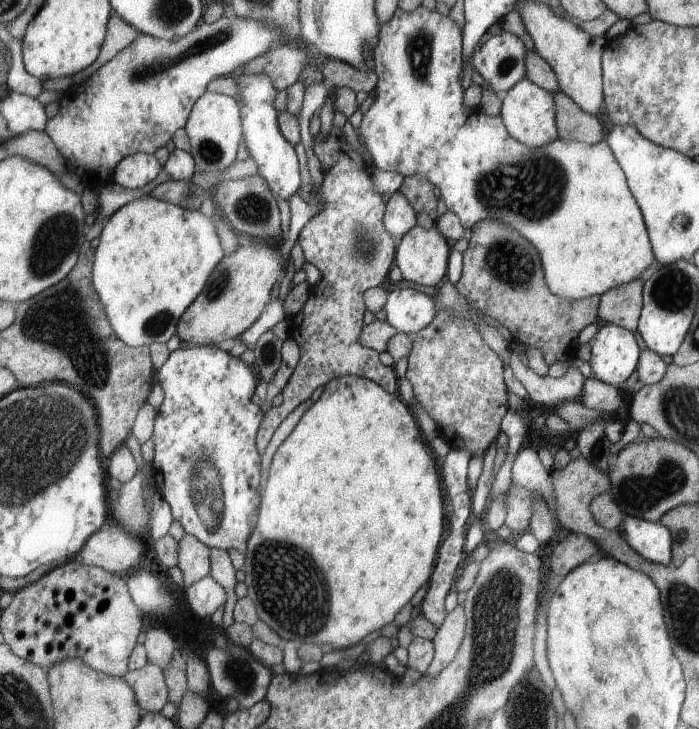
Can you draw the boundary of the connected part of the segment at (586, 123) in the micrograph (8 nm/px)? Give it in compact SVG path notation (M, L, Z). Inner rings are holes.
M561 91L553 94L557 106L557 132L566 141L580 141L593 145L602 141L601 120L584 113L566 94Z

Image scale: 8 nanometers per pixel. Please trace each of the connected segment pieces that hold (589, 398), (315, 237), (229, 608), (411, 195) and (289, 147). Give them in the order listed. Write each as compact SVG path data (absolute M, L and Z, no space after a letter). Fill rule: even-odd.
M589 378L584 384L584 390L581 402L588 408L597 409L604 414L616 414L622 406L620 391L610 384Z
M338 127L326 135L319 133L313 139L313 152L319 161L323 182L319 189L313 190L309 204L318 204L321 210L302 228L298 241L306 262L312 263L320 271L322 280L310 287L310 299L300 313L290 319L290 337L299 344L301 357L283 388L282 404L270 407L262 419L257 440L258 450L262 454L282 420L300 402L308 400L318 386L328 384L333 378L354 375L370 379L393 395L398 388L395 367L384 368L378 358L379 352L364 346L359 337L365 328L362 322L366 314L364 294L366 290L378 287L388 276L401 237L390 235L385 227L388 200L375 191L372 168L367 166L358 150L346 143L346 136Z
M210 548L209 557L211 560L210 575L212 578L219 582L227 592L227 603L225 604L225 611L223 614L222 627L228 628L235 622L233 617L233 610L237 601L236 594L234 593L234 586L236 586L236 569L232 565L232 560L228 551L222 549Z
M423 175L406 177L398 192L406 196L418 215L425 213L430 219L438 218L439 197L436 188Z
M264 74L241 75L235 80L240 89L238 102L243 118L243 139L249 155L257 163L259 176L266 180L273 194L289 201L301 186L301 176L295 147L280 134L280 124L277 122L279 112L273 106L278 90Z

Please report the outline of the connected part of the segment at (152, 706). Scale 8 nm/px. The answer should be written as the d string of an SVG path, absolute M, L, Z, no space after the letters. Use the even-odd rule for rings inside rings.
M148 662L141 669L128 670L123 679L133 687L143 713L161 712L169 692L163 670L158 665Z

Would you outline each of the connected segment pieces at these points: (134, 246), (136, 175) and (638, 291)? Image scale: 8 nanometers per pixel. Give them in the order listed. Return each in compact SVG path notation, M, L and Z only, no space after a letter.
M149 196L122 206L104 222L93 261L94 286L102 294L114 334L134 348L168 342L222 256L212 217Z
M131 153L116 167L112 181L128 189L138 189L160 174L160 162L147 153Z
M635 279L601 294L598 316L602 323L638 331L638 323L643 307L644 280Z

